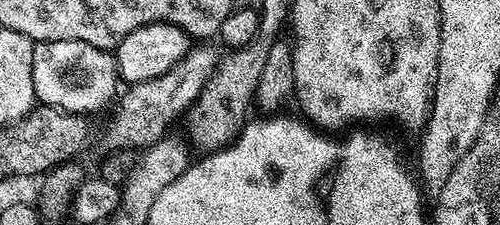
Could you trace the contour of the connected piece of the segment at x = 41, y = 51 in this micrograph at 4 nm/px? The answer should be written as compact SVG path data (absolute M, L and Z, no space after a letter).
M54 40L38 42L34 45L34 92L37 103L57 110L69 110L72 114L91 115L91 110L100 110L117 93L118 75L114 69L111 53L86 44L82 40Z

